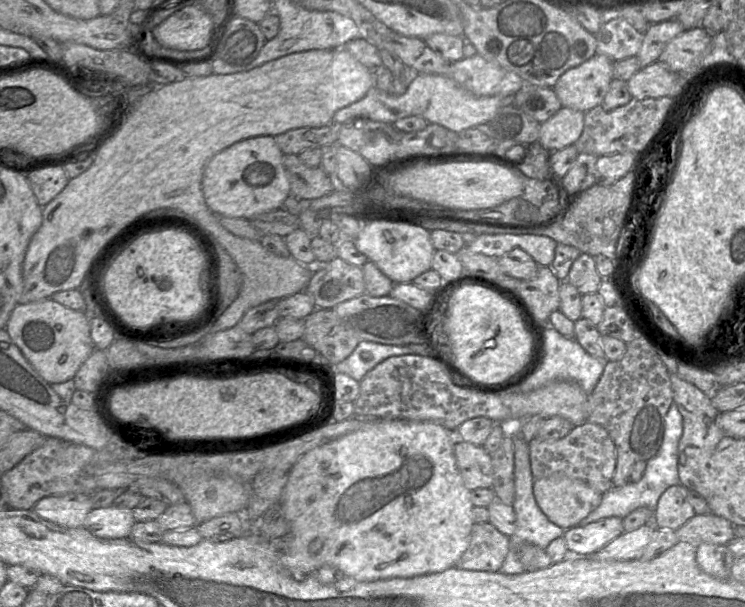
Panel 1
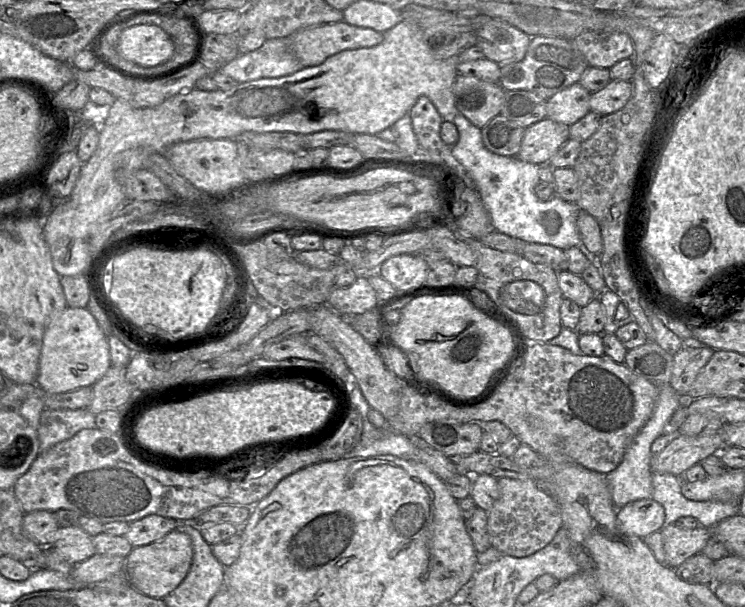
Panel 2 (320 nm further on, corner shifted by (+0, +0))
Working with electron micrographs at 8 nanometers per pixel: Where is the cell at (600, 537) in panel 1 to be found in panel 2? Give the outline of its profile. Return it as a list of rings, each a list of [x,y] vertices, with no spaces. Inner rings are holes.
[[[653,498],[636,500],[617,509],[617,527],[625,534],[644,538],[664,527],[665,510]]]

